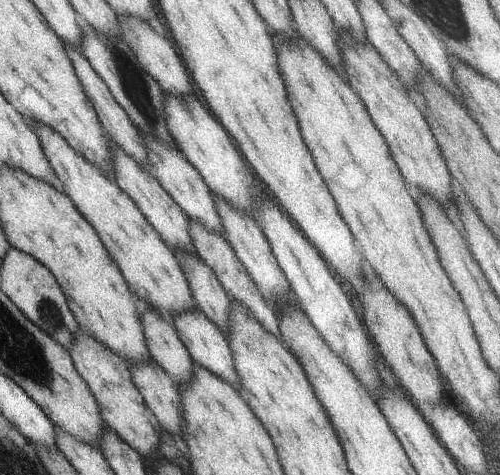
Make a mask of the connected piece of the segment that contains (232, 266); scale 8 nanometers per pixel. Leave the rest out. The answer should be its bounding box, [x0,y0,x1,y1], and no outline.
[189,219,283,342]

